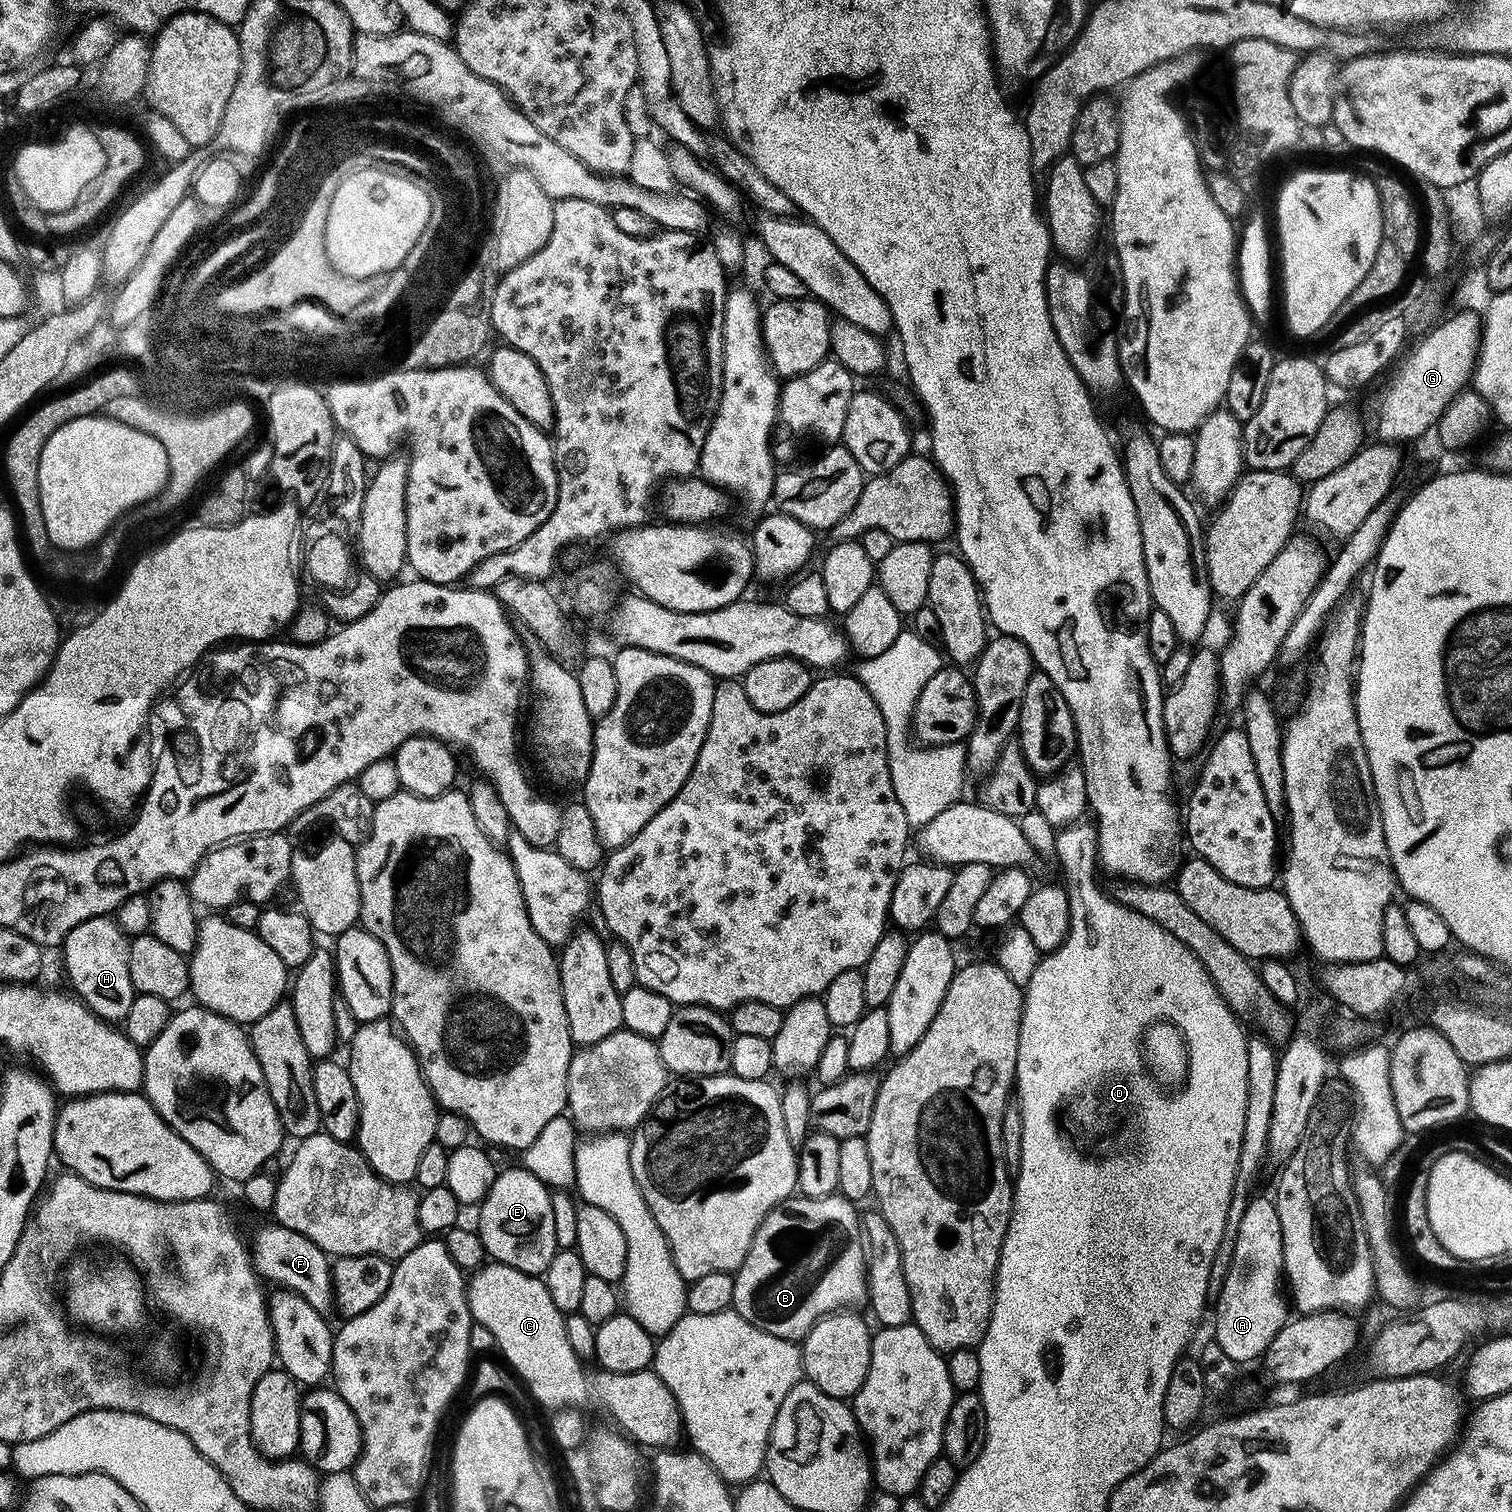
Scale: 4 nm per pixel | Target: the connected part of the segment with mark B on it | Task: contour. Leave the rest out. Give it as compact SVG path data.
M833 1194L830 1196L823 1196L822 1198L810 1198L809 1196L797 1195L795 1198L789 1199L787 1202L780 1205L779 1208L772 1209L771 1214L760 1223L758 1226L758 1230L754 1234L754 1238L750 1242L750 1250L746 1254L746 1258L742 1262L742 1266L740 1269L734 1274L734 1298L732 1299L732 1308L735 1312L737 1312L742 1318L746 1318L746 1322L750 1322L754 1326L758 1326L762 1330L766 1330L766 1334L774 1334L778 1338L786 1338L787 1340L791 1340L793 1342L803 1341L804 1335L811 1330L811 1328L816 1325L818 1320L821 1320L822 1317L828 1315L830 1312L834 1312L837 1310L847 1309L849 1306L856 1306L856 1303L863 1301L866 1296L866 1241L864 1239L864 1233L862 1231L862 1216L858 1211L856 1213L857 1205L853 1203L853 1201L848 1200L845 1196L841 1196L839 1194Z

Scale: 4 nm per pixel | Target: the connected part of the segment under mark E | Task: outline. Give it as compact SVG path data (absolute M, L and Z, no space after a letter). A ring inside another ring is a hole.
M523 1166L508 1168L499 1173L496 1181L490 1186L490 1190L484 1195L478 1205L480 1211L480 1225L478 1231L480 1241L484 1244L485 1253L495 1263L514 1266L531 1276L540 1276L550 1266L550 1258L558 1251L554 1234L554 1213L551 1209L550 1188L535 1177Z

